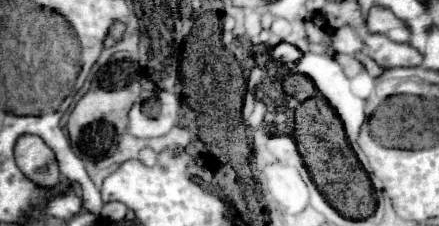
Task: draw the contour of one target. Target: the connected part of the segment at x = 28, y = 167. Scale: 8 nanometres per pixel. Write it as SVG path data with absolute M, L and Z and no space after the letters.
M22 135L16 143L16 165L40 189L50 191L60 183L54 151L36 135Z

